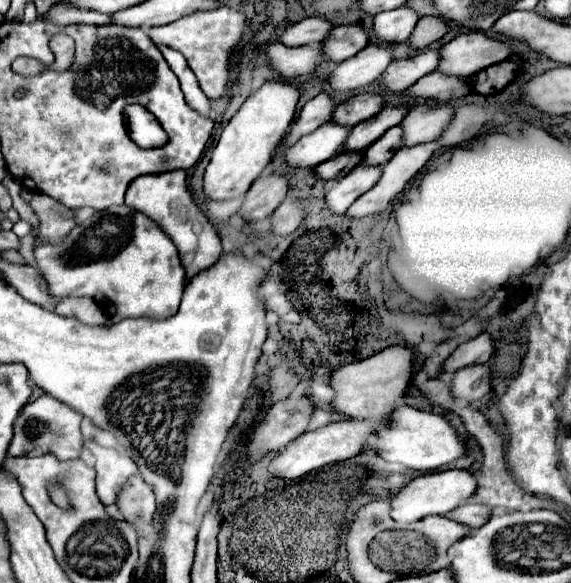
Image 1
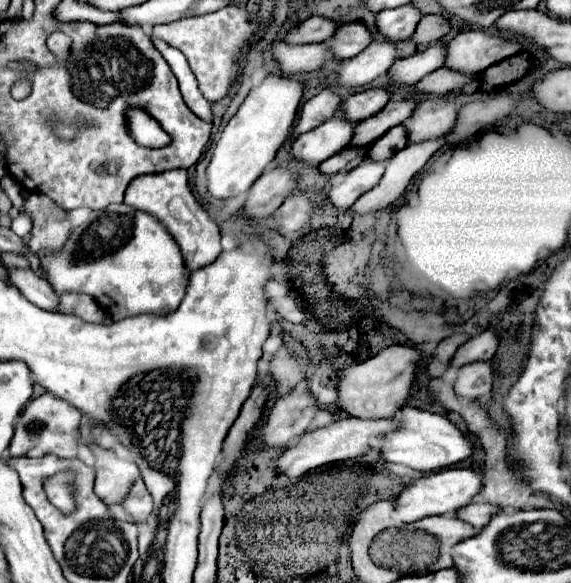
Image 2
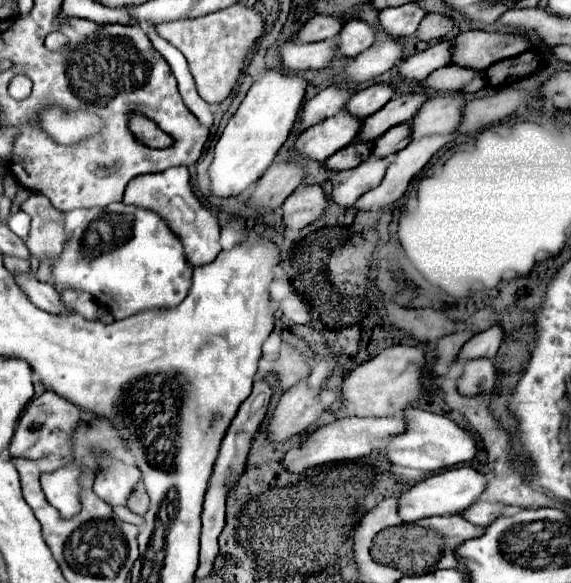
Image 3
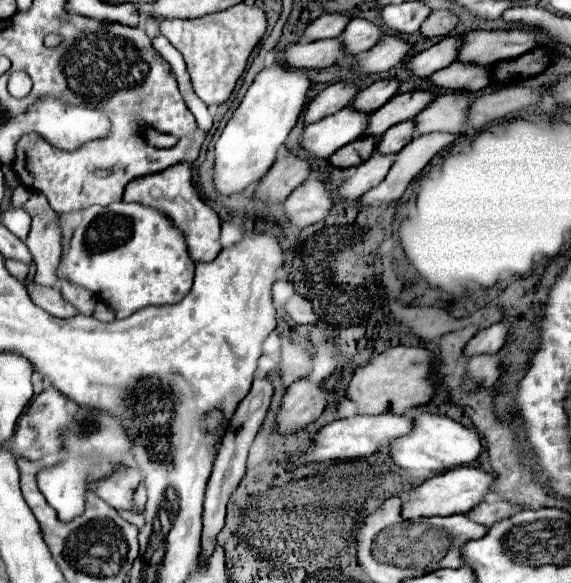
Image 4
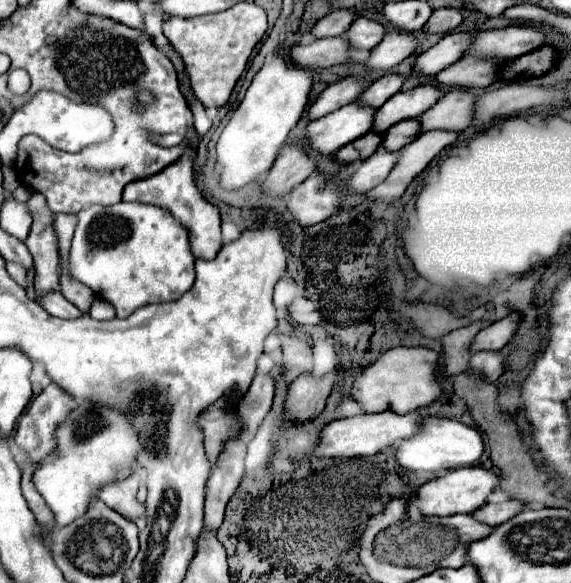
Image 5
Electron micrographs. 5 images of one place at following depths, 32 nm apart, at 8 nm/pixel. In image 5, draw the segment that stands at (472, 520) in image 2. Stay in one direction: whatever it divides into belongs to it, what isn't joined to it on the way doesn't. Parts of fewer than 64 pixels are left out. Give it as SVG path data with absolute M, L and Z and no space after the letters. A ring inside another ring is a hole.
M506 500L506 502L498 502L498 504L488 502L488 504L484 504L484 508L476 510L472 516L480 522L496 526L496 524L504 524L504 520L510 520L520 510L526 510L526 504L520 500Z

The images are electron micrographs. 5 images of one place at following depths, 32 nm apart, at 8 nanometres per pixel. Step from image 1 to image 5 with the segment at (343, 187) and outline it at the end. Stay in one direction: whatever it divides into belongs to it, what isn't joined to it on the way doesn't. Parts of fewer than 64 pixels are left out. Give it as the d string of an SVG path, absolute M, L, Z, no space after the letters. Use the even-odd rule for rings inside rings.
M378 148L368 160L360 162L358 166L358 172L354 170L348 186L346 186L346 192L368 192L372 188L376 188L386 176L388 172L396 166L396 158L398 158L400 152L388 152L384 148Z

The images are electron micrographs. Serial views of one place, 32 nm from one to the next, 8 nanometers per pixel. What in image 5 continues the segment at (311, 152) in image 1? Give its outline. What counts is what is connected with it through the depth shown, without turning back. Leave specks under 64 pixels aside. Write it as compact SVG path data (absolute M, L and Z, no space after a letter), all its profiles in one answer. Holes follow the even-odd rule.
M350 102L336 112L310 122L306 130L308 144L322 154L332 154L348 142L370 132L374 118L376 108L364 106L360 102Z

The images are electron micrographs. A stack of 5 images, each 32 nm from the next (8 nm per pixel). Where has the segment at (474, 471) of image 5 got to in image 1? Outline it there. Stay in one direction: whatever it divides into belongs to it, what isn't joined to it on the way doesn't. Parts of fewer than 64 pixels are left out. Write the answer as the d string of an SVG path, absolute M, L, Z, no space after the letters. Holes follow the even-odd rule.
M446 470L446 472L428 472L414 478L408 486L404 486L398 494L390 498L392 516L402 522L416 522L424 516L432 514L448 514L454 508L466 504L478 488L478 480L470 470Z

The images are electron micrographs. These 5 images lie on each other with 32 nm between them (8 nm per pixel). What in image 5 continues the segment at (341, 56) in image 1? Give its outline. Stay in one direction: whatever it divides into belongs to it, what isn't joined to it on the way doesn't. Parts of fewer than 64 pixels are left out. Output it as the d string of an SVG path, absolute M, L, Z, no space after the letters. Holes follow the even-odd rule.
M356 18L348 28L346 36L354 48L372 50L376 44L380 44L380 40L384 38L384 32L386 32L386 26L382 26L380 22L368 20L368 18Z

